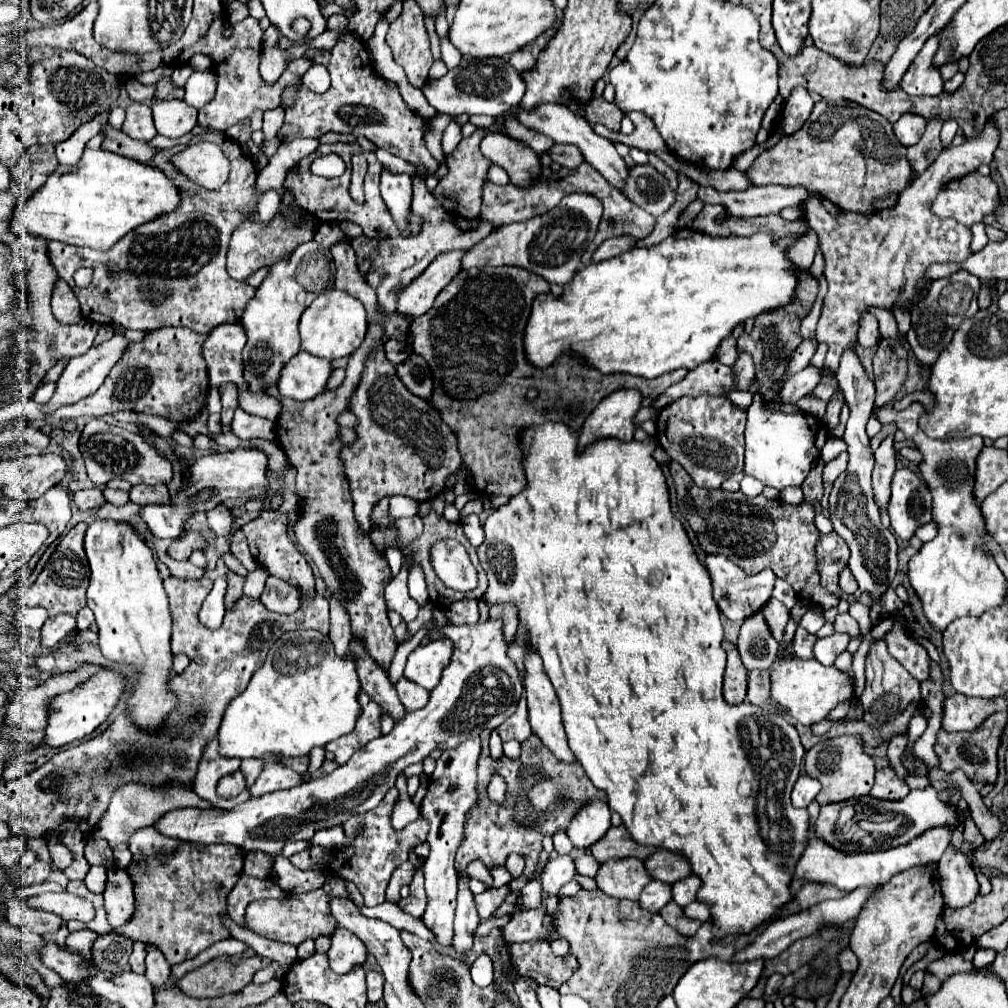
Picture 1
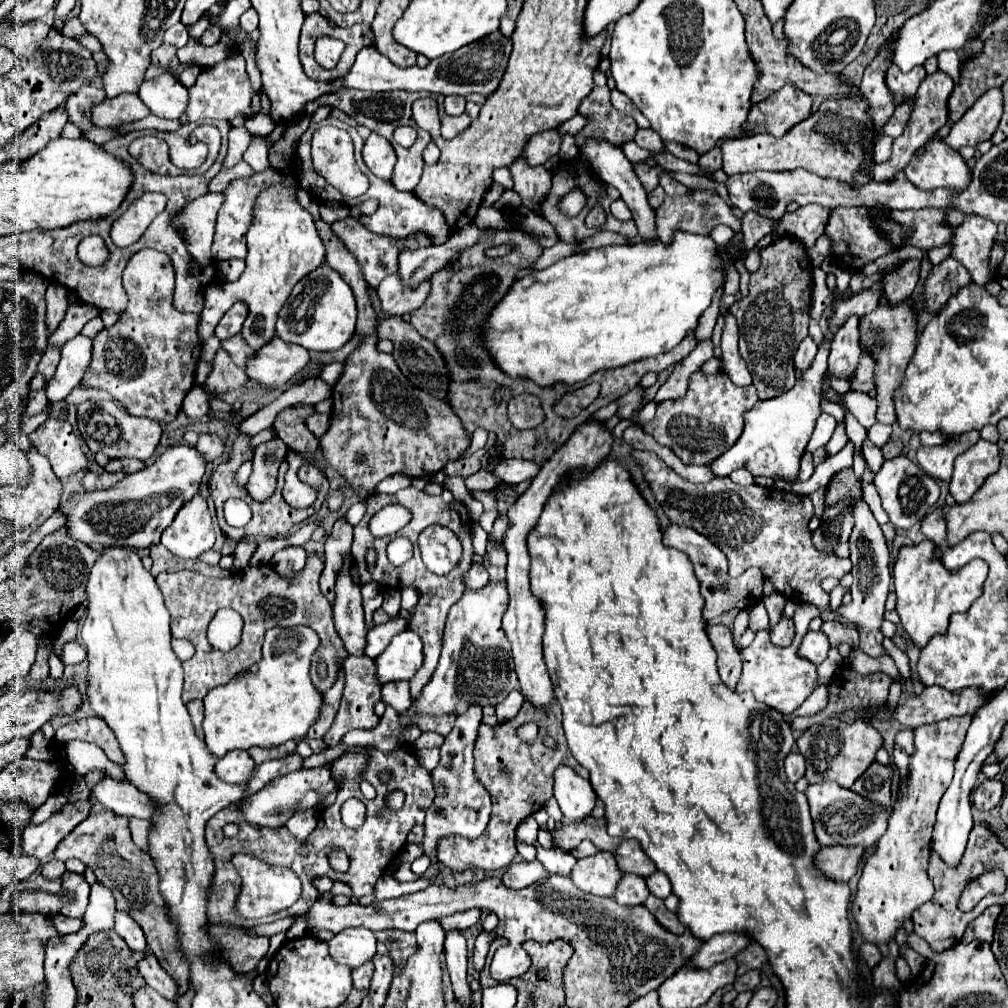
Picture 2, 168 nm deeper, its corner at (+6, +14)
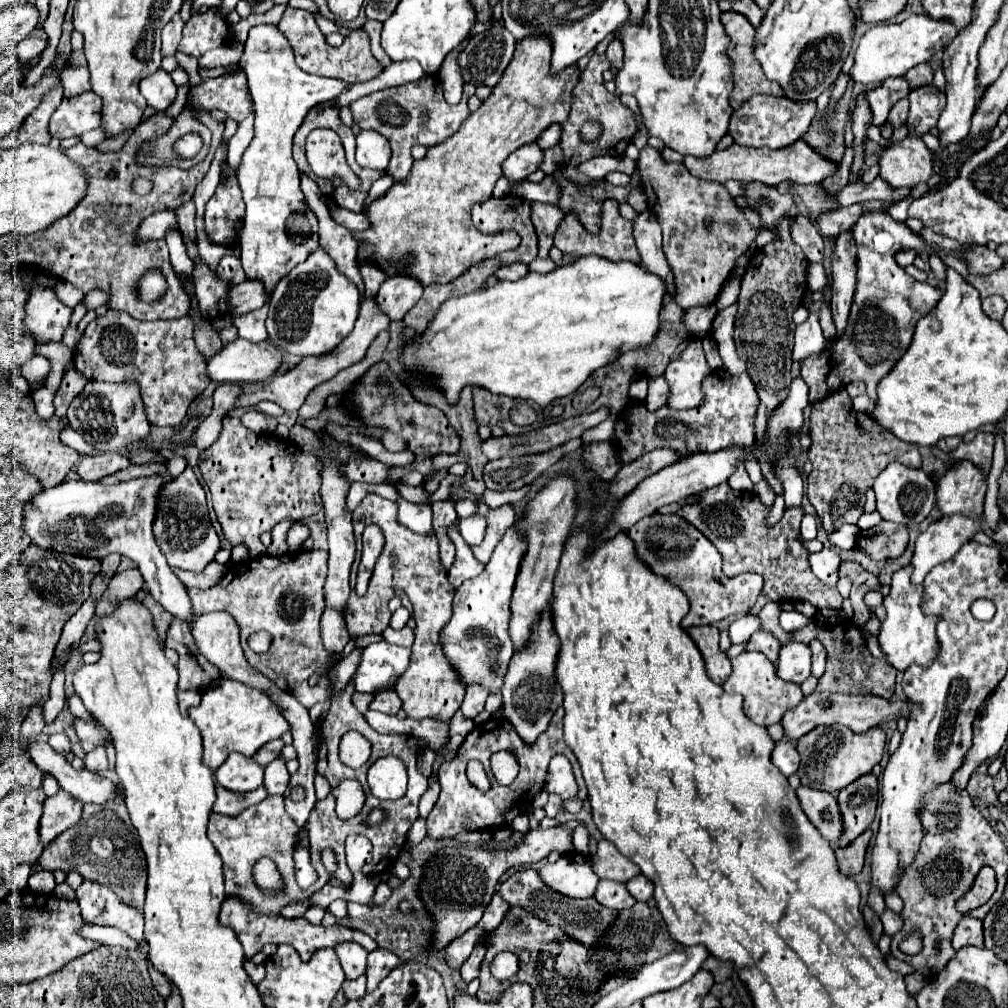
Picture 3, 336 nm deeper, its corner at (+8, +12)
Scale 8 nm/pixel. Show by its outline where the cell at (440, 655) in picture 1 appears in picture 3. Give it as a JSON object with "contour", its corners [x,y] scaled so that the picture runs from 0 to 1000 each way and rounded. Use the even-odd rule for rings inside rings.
{"contour":[[[383,635],[363,641],[359,657],[351,669],[353,685],[371,688],[377,683],[393,679],[401,665],[405,665],[407,651],[409,651],[407,643],[385,639]]]}

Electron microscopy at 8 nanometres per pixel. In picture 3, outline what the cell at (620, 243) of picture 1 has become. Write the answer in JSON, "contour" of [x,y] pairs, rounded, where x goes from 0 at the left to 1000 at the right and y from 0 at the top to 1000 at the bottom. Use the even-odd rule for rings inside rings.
{"contour":[[[506,262],[506,264],[498,264],[494,270],[492,270],[492,274],[496,276],[496,278],[516,278],[516,276],[520,276],[524,272],[524,264],[522,262]]]}

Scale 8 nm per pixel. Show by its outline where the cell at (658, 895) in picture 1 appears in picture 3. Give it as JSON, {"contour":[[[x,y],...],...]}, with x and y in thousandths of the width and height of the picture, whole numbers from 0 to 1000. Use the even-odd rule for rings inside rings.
{"contour":[[[595,873],[589,891],[609,903],[619,903],[619,901],[627,901],[631,897],[631,893],[627,891],[627,887],[623,887],[623,881],[619,875],[607,875],[607,873]]]}

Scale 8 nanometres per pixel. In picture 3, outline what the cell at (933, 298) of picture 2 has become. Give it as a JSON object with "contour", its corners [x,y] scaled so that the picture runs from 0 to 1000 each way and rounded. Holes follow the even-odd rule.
{"contour":[[[927,252],[923,254],[923,266],[925,266],[925,270],[927,270],[927,274],[929,274],[931,280],[935,280],[938,276],[938,266],[940,264],[931,254],[927,254]]]}

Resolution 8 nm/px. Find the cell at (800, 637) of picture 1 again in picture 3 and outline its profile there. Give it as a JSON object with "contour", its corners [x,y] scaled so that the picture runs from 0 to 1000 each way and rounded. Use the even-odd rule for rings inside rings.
{"contour":[[[752,625],[752,627],[746,629],[744,635],[742,635],[742,645],[756,647],[756,649],[760,649],[760,653],[766,655],[766,657],[770,657],[774,643],[776,643],[776,639],[772,637],[772,633],[770,633],[768,629],[764,629],[764,627],[758,627],[758,625]]]}

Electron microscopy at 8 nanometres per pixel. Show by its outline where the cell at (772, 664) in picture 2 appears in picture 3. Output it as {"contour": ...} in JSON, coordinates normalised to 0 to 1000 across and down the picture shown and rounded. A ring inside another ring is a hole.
{"contour":[[[738,647],[732,649],[726,655],[726,669],[716,679],[716,683],[722,688],[736,688],[738,690],[738,706],[756,720],[764,720],[768,716],[774,716],[774,712],[780,708],[780,704],[786,704],[786,700],[794,698],[794,692],[798,692],[794,681],[788,677],[778,677],[776,673],[770,673],[770,659],[762,657],[758,649],[754,647]]]}

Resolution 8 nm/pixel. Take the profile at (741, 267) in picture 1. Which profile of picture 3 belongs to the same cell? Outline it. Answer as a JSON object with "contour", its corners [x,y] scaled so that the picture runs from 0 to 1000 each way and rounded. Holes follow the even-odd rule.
{"contour":[[[579,254],[579,256],[573,256],[571,260],[567,260],[563,264],[556,264],[552,268],[544,270],[544,272],[528,270],[522,276],[512,278],[512,280],[494,280],[492,284],[484,284],[476,290],[462,292],[458,296],[442,298],[438,302],[438,306],[435,308],[433,315],[427,319],[425,327],[417,335],[411,335],[411,339],[403,345],[401,359],[403,359],[405,367],[413,367],[417,371],[425,371],[427,375],[431,375],[433,381],[437,383],[437,387],[440,387],[446,401],[450,401],[454,397],[454,391],[460,383],[480,383],[482,387],[486,387],[490,391],[502,391],[502,393],[508,393],[508,395],[530,397],[532,401],[542,405],[550,395],[569,391],[589,367],[607,361],[613,355],[613,351],[623,349],[623,347],[631,347],[631,345],[637,345],[637,343],[645,343],[651,337],[653,327],[655,327],[655,306],[659,302],[661,292],[663,292],[663,286],[661,286],[659,276],[643,270],[637,262],[603,260],[601,256],[595,256],[595,254]]]}

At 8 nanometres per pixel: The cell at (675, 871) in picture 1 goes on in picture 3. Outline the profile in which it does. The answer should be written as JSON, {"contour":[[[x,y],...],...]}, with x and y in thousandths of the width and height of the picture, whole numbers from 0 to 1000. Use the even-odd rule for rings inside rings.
{"contour":[[[603,833],[593,835],[593,845],[589,849],[585,849],[585,853],[595,871],[623,875],[635,867],[635,861],[627,853],[619,851],[611,843],[611,839],[607,839],[607,835],[603,835]]]}

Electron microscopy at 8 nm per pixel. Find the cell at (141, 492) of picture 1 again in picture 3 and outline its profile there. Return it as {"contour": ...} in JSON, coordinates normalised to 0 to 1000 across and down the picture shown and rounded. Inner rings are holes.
{"contour":[[[103,448],[95,452],[83,452],[75,462],[75,468],[81,476],[99,476],[101,472],[113,470],[129,462],[129,456],[117,448]]]}

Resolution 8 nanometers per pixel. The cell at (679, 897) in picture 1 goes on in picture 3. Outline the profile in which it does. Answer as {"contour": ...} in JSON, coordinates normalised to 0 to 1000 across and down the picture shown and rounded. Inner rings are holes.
{"contour":[[[637,867],[633,871],[627,871],[623,877],[623,885],[637,895],[643,895],[647,891],[647,875],[643,871],[639,871]]]}

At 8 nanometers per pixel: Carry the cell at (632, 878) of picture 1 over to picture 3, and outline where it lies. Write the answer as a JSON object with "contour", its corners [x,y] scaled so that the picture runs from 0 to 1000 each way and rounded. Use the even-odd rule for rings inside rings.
{"contour":[[[573,845],[558,847],[552,857],[542,857],[534,865],[548,883],[565,891],[589,889],[595,875],[595,871],[591,871],[591,865],[587,863],[587,853]]]}

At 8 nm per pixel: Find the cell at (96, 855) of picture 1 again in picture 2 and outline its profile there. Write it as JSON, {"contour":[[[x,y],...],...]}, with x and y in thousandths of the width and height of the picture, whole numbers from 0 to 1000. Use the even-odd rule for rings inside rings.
{"contour":[[[91,798],[89,810],[58,837],[54,851],[60,855],[65,855],[69,851],[79,853],[85,861],[89,861],[95,867],[101,879],[111,883],[115,901],[125,905],[139,917],[147,933],[147,942],[155,948],[159,958],[177,974],[177,986],[181,988],[188,980],[187,960],[181,952],[181,944],[177,944],[177,933],[173,933],[173,917],[165,913],[165,901],[157,885],[157,863],[153,861],[147,845],[139,843],[131,835],[127,815],[127,810],[119,810],[109,802],[101,802],[101,798]]]}

